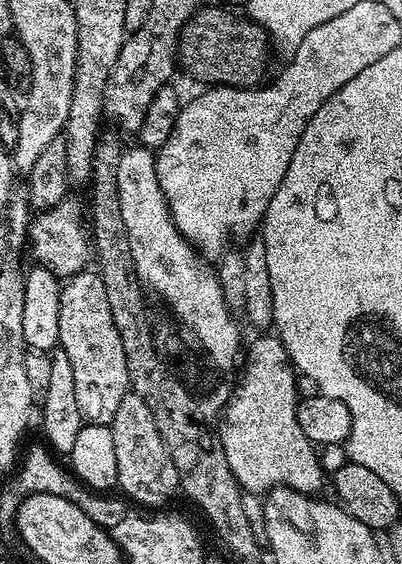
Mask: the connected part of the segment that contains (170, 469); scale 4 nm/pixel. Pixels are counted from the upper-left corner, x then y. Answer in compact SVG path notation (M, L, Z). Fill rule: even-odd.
M128 391L127 396L121 398L121 406L117 406L117 414L113 414L109 427L113 434L113 450L117 454L118 487L123 488L124 497L132 501L135 499L139 504L163 504L174 492L180 491L177 466L173 464L173 458L161 438L161 430L157 430L153 410L145 406L145 401L136 392Z

